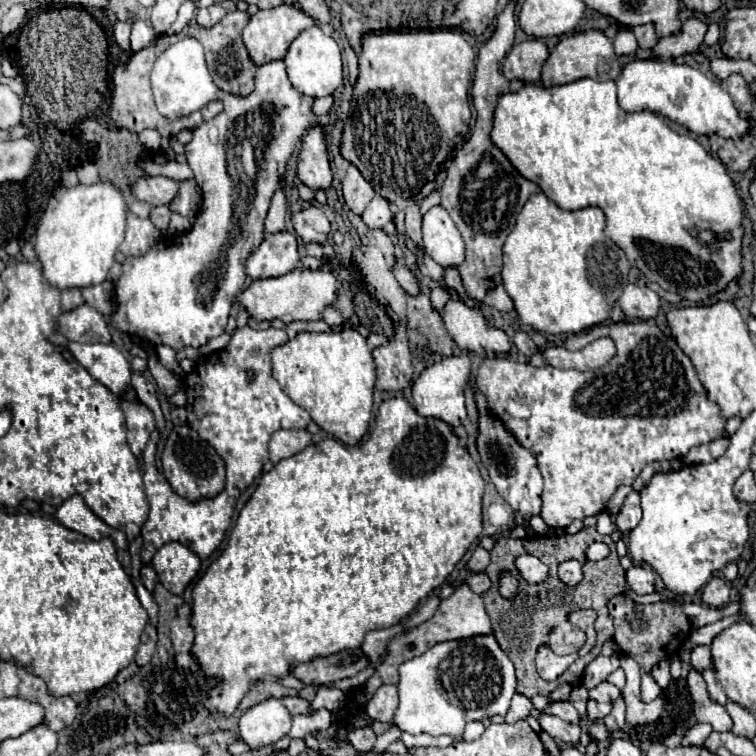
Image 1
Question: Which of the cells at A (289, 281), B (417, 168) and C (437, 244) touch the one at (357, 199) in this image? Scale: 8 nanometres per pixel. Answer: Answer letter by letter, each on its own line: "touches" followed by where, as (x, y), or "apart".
A: apart
B: touches (365, 178)
C: apart

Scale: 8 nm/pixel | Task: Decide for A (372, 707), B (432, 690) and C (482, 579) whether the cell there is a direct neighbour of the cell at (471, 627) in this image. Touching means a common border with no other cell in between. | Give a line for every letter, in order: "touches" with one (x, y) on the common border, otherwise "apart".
A: touches (377, 689)
B: touches (434, 645)
C: touches (471, 588)

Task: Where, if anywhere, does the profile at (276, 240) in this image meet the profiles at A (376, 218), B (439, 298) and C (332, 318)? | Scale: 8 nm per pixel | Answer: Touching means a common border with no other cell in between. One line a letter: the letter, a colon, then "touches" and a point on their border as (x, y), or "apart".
A: apart
B: apart
C: apart

